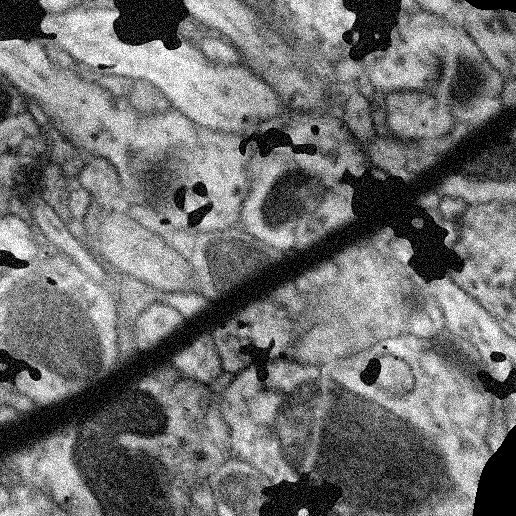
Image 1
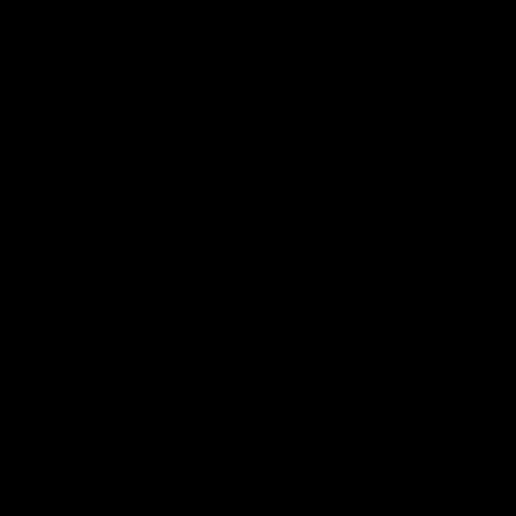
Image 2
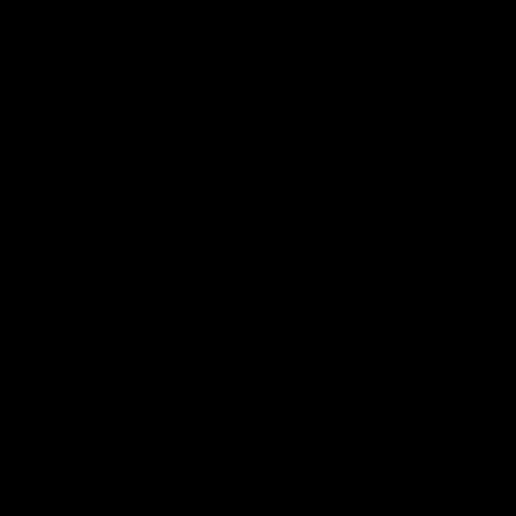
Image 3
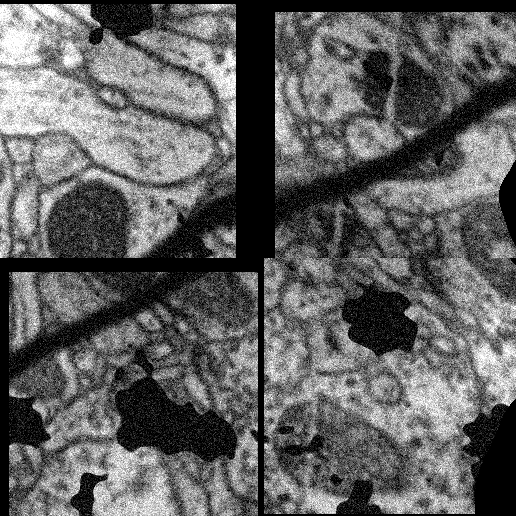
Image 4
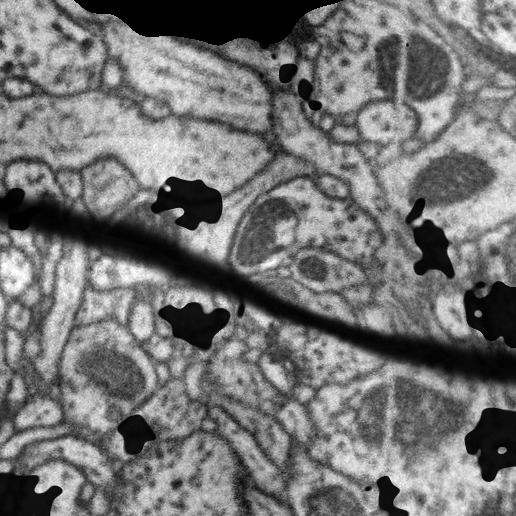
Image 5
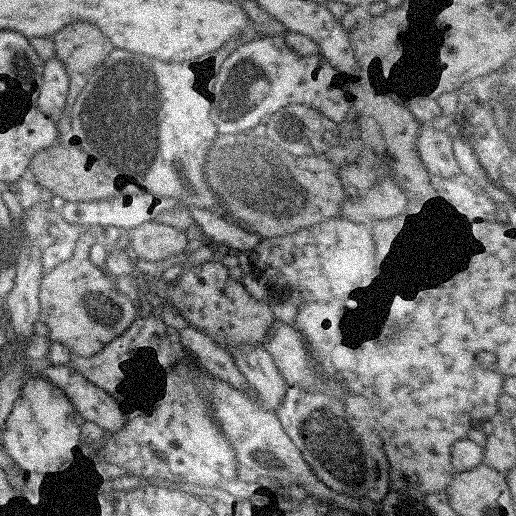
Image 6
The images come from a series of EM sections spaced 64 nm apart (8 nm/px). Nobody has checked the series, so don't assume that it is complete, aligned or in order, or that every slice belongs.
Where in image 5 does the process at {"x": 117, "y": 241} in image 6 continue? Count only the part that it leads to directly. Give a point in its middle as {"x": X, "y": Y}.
{"x": 120, "y": 303}

